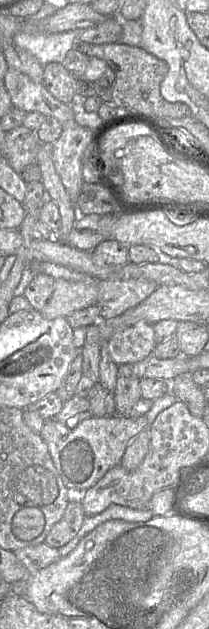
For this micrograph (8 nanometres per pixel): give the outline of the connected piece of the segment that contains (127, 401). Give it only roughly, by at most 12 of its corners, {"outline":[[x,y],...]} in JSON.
{"outline":[[132,364],[118,366],[115,415],[127,416],[141,397]]}

